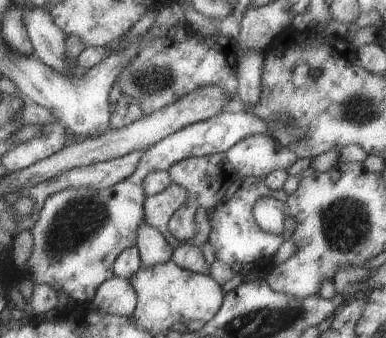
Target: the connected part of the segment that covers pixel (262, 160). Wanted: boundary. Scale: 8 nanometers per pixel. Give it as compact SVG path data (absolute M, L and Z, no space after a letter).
M256 133L234 143L226 152L228 162L242 177L266 178L276 169L290 168L299 158L268 133Z

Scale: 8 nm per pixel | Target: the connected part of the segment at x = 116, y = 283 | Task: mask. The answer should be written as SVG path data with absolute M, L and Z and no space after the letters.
M114 276L101 284L90 302L100 313L110 313L130 319L138 299L129 280Z

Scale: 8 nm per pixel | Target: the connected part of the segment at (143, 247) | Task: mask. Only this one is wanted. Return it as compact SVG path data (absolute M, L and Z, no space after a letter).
M142 223L137 232L137 244L144 266L162 264L171 259L173 248L164 235L151 224Z

